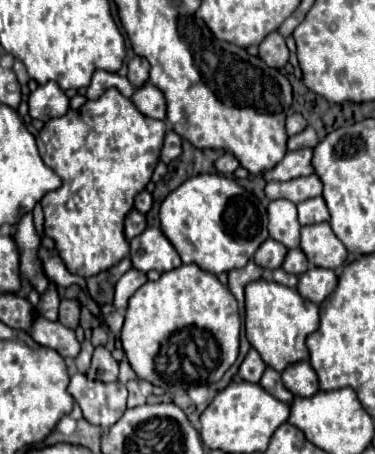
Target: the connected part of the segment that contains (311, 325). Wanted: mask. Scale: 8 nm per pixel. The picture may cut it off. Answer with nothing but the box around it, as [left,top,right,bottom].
[245,280,319,372]

